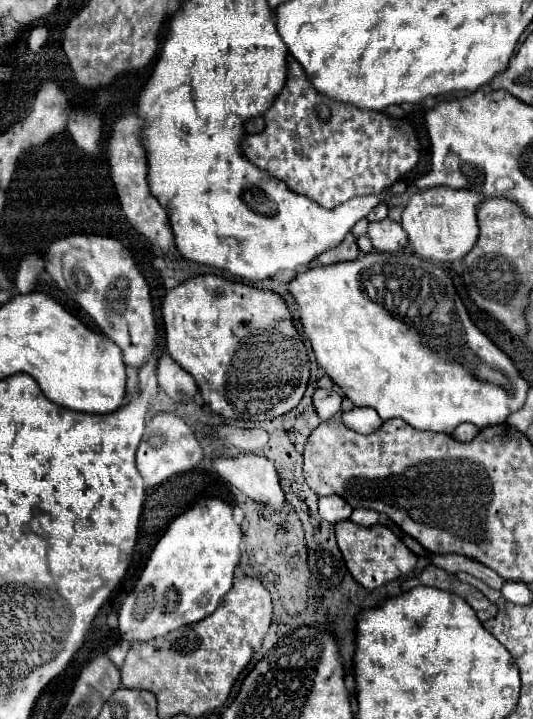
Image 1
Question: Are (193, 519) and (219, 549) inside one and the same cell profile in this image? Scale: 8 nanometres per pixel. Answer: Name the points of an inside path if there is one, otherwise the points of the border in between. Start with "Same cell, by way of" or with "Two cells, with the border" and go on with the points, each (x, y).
Same cell, by way of (208, 535)

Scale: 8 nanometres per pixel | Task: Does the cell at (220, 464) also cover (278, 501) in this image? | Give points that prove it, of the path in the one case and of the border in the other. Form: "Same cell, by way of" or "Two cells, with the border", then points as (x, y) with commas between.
Same cell, by way of (250, 481)

